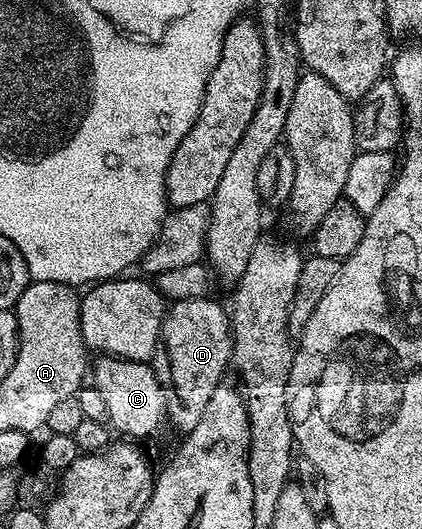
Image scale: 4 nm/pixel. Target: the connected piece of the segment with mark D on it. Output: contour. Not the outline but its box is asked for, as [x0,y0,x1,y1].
[153,297,231,436]

